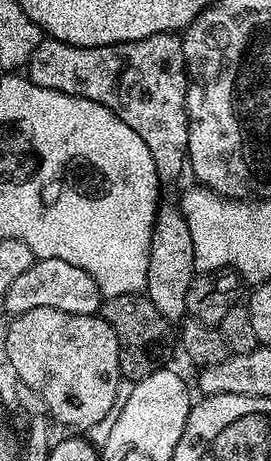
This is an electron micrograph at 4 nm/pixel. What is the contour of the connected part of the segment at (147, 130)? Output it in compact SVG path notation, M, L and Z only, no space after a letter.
M159 33L158 35L150 35L146 39L138 39L130 43L118 43L117 45L103 45L102 47L78 47L77 45L67 45L64 41L54 41L51 39L41 39L38 48L35 49L34 55L30 55L26 66L26 76L29 81L35 83L38 87L46 87L54 91L62 91L66 95L74 95L75 97L85 97L94 103L98 103L102 107L106 107L110 111L114 111L118 115L118 119L122 119L122 123L126 123L126 127L130 127L130 131L138 131L138 135L150 147L150 155L154 159L154 167L158 171L158 175L165 182L172 181L180 172L185 172L186 158L188 156L188 112L186 111L186 95L188 94L188 69L184 65L184 52L182 51L182 40L176 33Z

